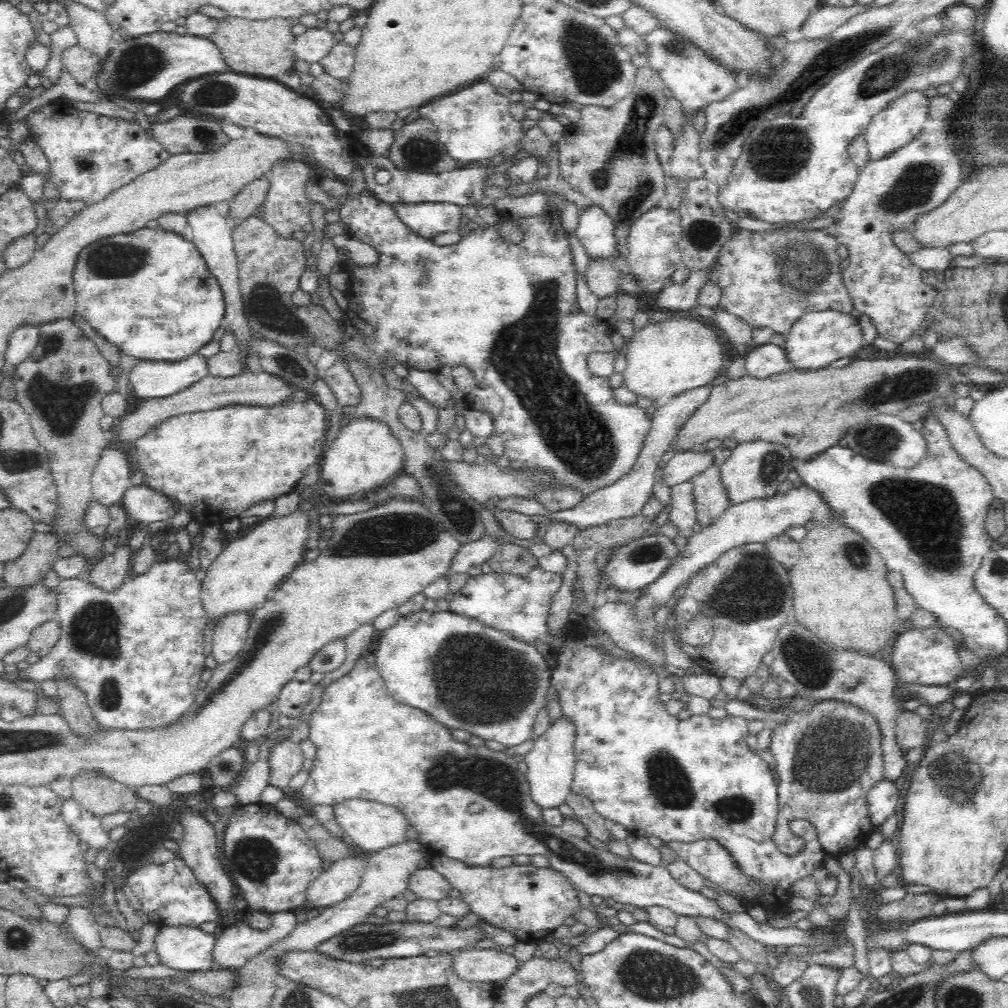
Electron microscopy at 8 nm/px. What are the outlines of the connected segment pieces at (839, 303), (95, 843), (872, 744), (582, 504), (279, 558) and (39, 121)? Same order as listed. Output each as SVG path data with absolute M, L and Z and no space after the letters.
M737 228L714 262L711 281L722 289L719 305L752 329L771 328L782 336L809 312L834 308L850 314L853 302L843 284L836 247L834 235L823 229L753 233Z
M70 799L63 803L62 819L90 849L99 853L109 844L109 834L104 831L101 820L87 812L76 800Z
M832 699L818 702L807 711L790 713L788 718L786 723L773 728L769 746L776 759L774 773L779 792L779 814L773 837L777 850L787 856L803 852L805 842L792 832L790 823L804 819L814 825L826 854L839 856L856 851L874 833L868 809L869 790L887 780L883 736L876 717L863 708Z
M708 384L696 389L689 389L674 397L665 406L657 408L653 419L650 420L649 431L646 433L640 452L638 452L639 456L630 471L625 476L618 478L616 482L612 482L610 486L590 492L576 506L552 513L551 516L562 522L576 524L580 530L584 530L606 524L611 520L640 515L644 506L653 497L657 465L660 458L666 453L666 448L670 448L670 444L674 442L674 432L696 410L696 407L700 407L708 401L712 388L712 384Z
M294 511L285 517L263 519L246 536L224 547L201 580L200 600L206 615L206 626L208 623L215 626L220 619L234 613L250 614L261 608L284 577L303 562L307 549L304 544L309 537L306 512Z
M61 99L52 100L40 108L34 108L24 118L24 122L28 124L28 131L30 131L28 138L42 149L50 163L51 178L48 184L56 188L62 198L85 200L88 205L104 200L110 192L132 182L136 176L154 170L171 155L151 136L147 124L136 122L136 120L132 122L132 120L119 117L100 115L93 111L82 111Z

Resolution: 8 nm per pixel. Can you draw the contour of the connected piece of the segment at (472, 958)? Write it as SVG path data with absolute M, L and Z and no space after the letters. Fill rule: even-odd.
M466 949L455 952L453 969L462 980L496 984L509 979L520 963L514 955L495 949Z

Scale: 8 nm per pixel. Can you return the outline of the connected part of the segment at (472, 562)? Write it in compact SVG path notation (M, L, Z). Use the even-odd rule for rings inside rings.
M487 533L480 540L461 544L443 576L448 578L452 574L466 574L470 568L481 566L496 552L500 544Z

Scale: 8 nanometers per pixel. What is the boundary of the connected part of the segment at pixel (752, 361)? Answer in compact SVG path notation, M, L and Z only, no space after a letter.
M771 343L752 346L744 358L746 359L745 366L748 377L764 379L793 371L783 348Z

